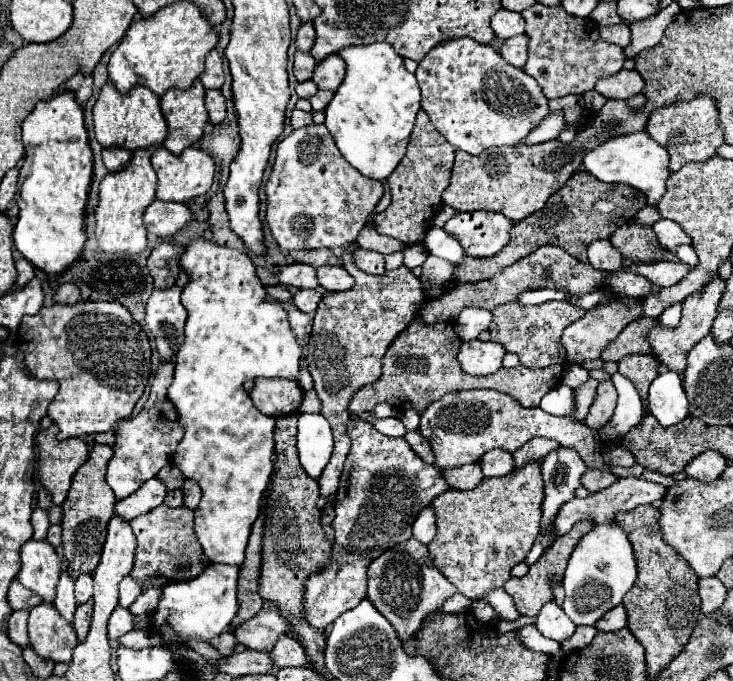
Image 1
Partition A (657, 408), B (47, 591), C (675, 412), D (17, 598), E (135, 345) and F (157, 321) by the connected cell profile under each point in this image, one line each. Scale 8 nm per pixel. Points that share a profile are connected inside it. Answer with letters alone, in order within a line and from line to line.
A C
B
D
E
F

